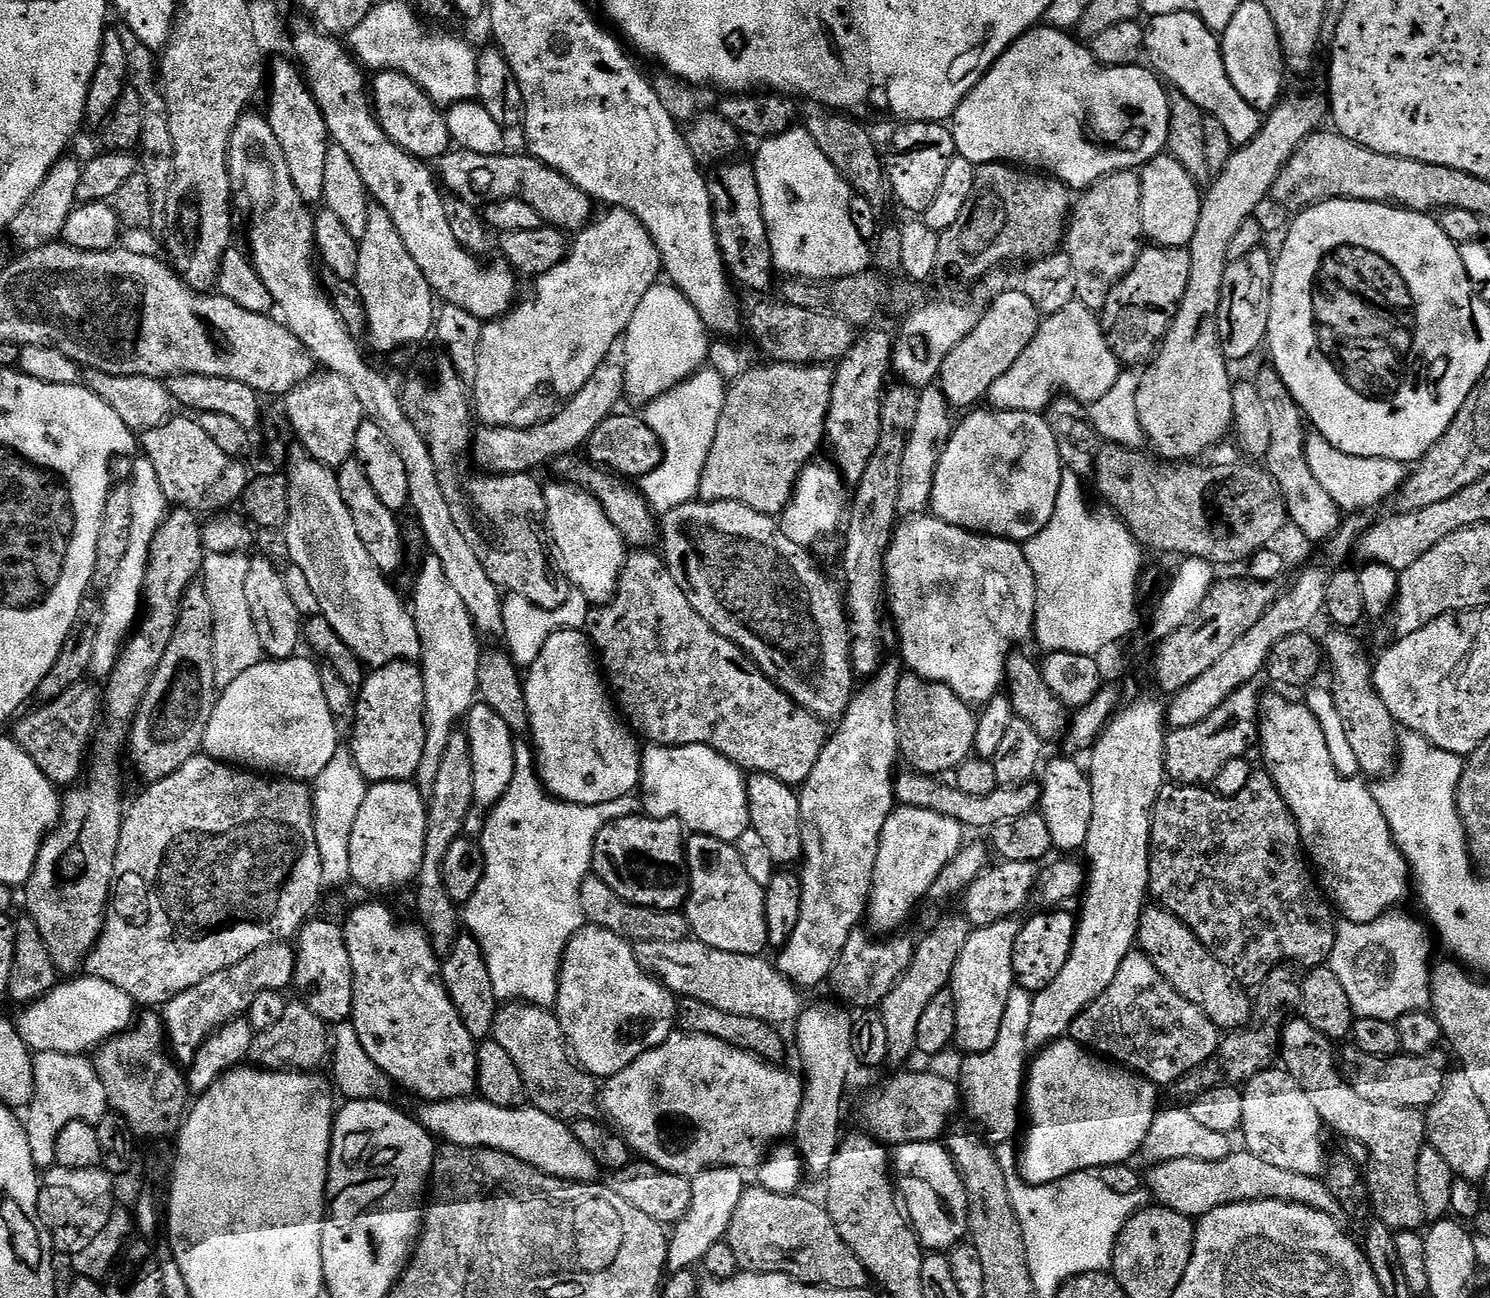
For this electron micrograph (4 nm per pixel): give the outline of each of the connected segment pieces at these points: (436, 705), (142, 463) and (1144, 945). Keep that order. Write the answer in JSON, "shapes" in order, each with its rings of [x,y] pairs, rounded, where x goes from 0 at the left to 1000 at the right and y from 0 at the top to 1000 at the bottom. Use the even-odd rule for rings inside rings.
{"shapes":[[[[288,428],[287,432],[282,438],[282,448],[279,450],[279,457],[275,461],[275,471],[279,477],[279,485],[282,489],[282,502],[283,503],[283,517],[285,518],[285,559],[286,559],[286,575],[283,578],[283,587],[278,599],[279,605],[285,612],[289,611],[291,601],[294,599],[294,592],[297,590],[297,582],[304,564],[307,563],[306,558],[313,552],[317,542],[320,542],[322,529],[321,529],[321,515],[322,513],[323,491],[316,476],[315,471],[310,464],[309,458],[304,454],[299,445],[297,433],[294,429]]],[[[91,353],[89,356],[90,362],[87,371],[90,381],[90,402],[87,404],[87,424],[85,424],[85,430],[82,430],[82,436],[79,436],[79,442],[72,448],[72,453],[68,458],[70,472],[68,482],[64,484],[63,492],[63,507],[62,508],[61,520],[72,522],[77,516],[81,502],[93,480],[95,471],[95,460],[98,439],[99,438],[99,428],[101,421],[103,418],[103,411],[110,404],[110,398],[113,397],[114,389],[110,383],[109,371],[106,371],[106,365],[103,365],[103,359],[99,353]]],[[[778,698],[768,699],[765,706],[765,713],[762,720],[762,727],[768,737],[776,745],[777,750],[796,769],[796,772],[801,772],[812,787],[815,787],[819,794],[829,794],[838,791],[842,786],[842,770],[838,762],[833,758],[826,747],[820,744],[815,735],[792,708]]]]}

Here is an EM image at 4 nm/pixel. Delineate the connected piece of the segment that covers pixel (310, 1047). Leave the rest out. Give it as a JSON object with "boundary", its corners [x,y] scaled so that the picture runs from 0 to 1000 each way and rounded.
{"boundary":[[[194,772],[192,781],[189,785],[181,790],[181,794],[172,795],[169,799],[170,820],[177,824],[193,824],[195,826],[209,826],[215,819],[219,817],[221,814],[221,792],[218,789],[208,775],[203,772]]]}

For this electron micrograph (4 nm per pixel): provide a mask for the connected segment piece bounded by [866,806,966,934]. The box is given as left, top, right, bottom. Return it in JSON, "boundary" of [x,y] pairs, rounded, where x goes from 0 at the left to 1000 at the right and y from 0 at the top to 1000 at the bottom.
{"boundary":[[[602,622],[592,636],[589,664],[587,664],[585,690],[583,692],[582,708],[589,715],[589,719],[599,720],[609,709],[615,696],[622,691],[625,681],[631,671],[638,664],[648,647],[648,639],[642,632],[627,627],[624,624]]]}

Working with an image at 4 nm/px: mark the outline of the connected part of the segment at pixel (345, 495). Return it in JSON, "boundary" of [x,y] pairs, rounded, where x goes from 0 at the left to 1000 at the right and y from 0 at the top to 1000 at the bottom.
{"boundary":[[[236,353],[232,355],[226,364],[227,378],[230,378],[230,387],[232,387],[232,393],[235,393],[235,399],[238,399],[238,406],[240,408],[240,414],[243,414],[243,421],[246,421],[246,427],[248,427],[248,433],[254,436],[258,442],[264,442],[271,435],[271,413],[268,411],[266,395],[257,388],[254,384],[251,374],[248,374],[248,368],[246,368],[246,362],[243,362],[241,354]]]}

